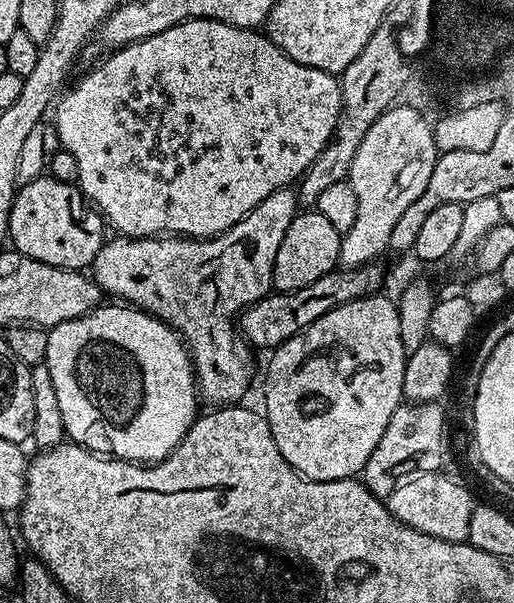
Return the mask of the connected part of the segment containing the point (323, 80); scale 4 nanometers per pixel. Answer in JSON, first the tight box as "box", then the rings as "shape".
{"box":[56,20,341,238],"shape":[[[184,20],[182,24],[163,30],[163,34],[143,38],[125,48],[110,51],[106,56],[109,57],[102,64],[95,65],[69,93],[66,91],[56,101],[56,143],[75,154],[75,163],[79,166],[75,181],[77,187],[90,205],[101,213],[106,225],[122,236],[172,234],[208,238],[225,232],[238,224],[251,210],[255,210],[255,206],[259,206],[263,198],[267,198],[275,190],[290,187],[294,182],[300,181],[311,162],[315,162],[317,155],[333,137],[333,131],[339,122],[341,86],[338,77],[334,73],[295,62],[295,58],[275,46],[275,42],[271,42],[268,35],[251,28],[236,28],[218,20]]]}

